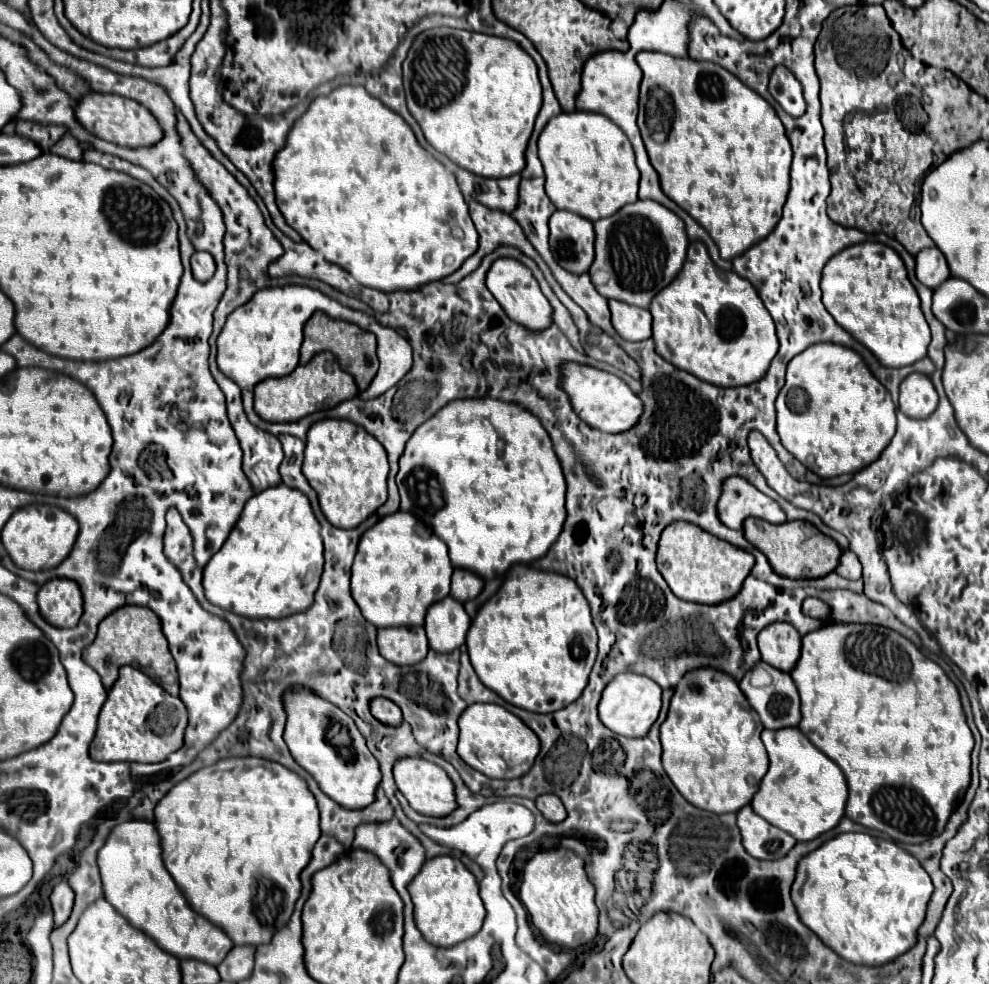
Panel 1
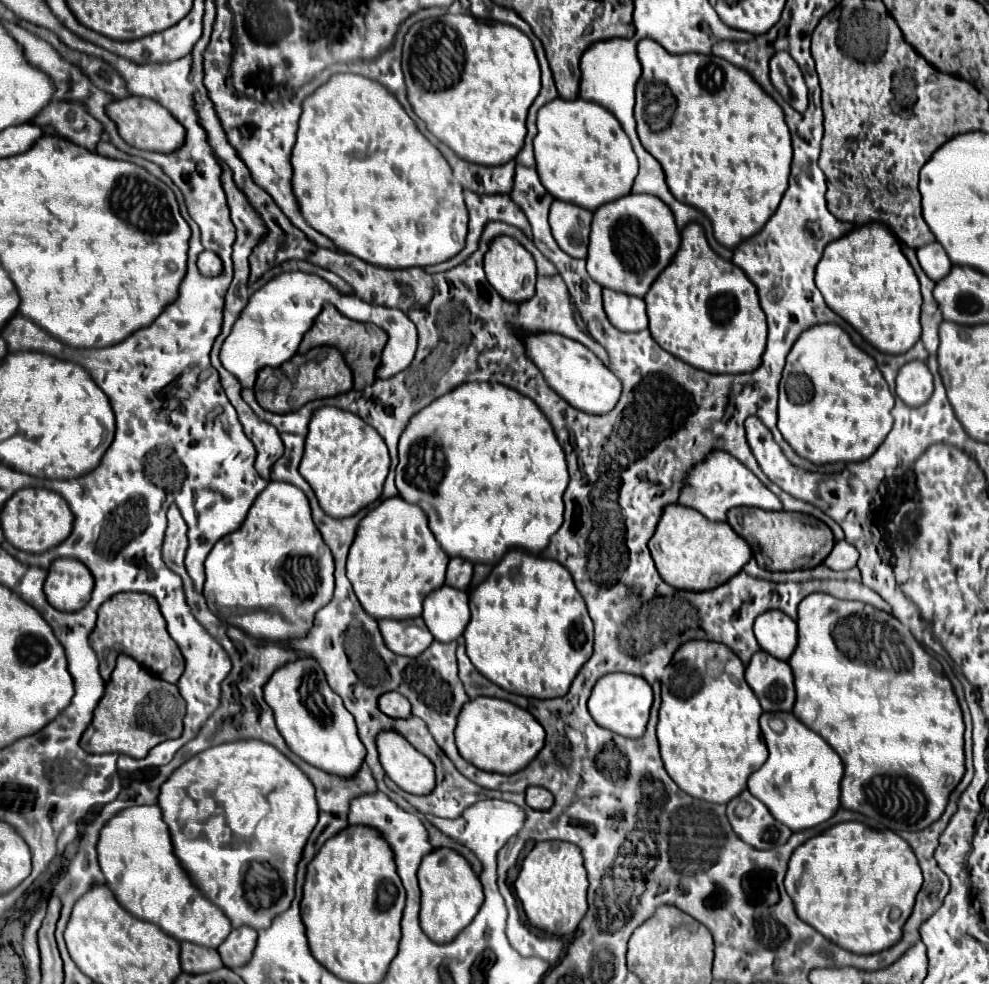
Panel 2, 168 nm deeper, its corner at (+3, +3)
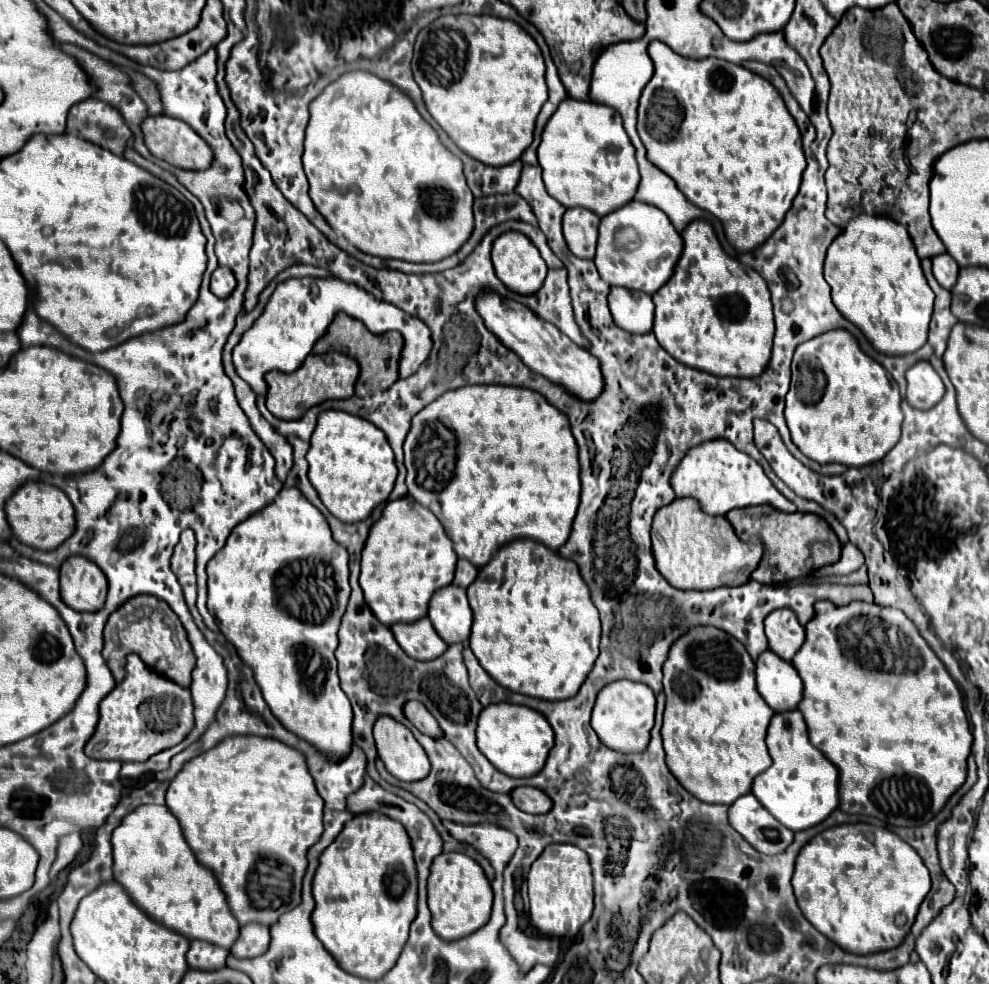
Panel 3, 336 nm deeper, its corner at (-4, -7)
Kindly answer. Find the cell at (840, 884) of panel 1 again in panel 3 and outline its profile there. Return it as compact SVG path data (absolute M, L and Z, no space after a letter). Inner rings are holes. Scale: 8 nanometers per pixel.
M858 822L858 824L840 824L834 828L828 828L820 834L816 834L798 854L796 858L796 870L794 870L794 878L792 878L792 886L794 886L794 894L798 900L800 910L804 912L804 916L834 944L840 944L844 950L850 950L852 954L874 954L880 950L888 950L892 946L898 946L904 940L904 934L908 934L914 918L916 918L916 910L920 906L920 902L926 898L928 890L930 890L930 874L928 868L924 866L922 858L916 854L916 850L912 850L912 846L908 846L900 836L896 836L892 830L884 828L884 826L872 826L866 822Z

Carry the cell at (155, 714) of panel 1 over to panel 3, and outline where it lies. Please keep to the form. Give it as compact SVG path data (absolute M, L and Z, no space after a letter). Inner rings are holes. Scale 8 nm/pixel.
M130 654L126 662L126 678L100 702L100 720L92 738L84 746L84 754L96 760L144 762L152 754L182 742L192 726L190 688L156 674L138 654Z

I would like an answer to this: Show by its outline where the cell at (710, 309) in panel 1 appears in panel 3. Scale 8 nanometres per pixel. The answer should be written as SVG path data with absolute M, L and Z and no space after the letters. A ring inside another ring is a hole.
M704 218L692 220L682 230L682 240L684 252L674 268L672 278L652 296L656 304L654 334L660 346L678 362L702 372L712 372L714 376L760 376L770 360L774 338L774 314L766 280L754 268L744 266L736 258L728 256L712 224Z

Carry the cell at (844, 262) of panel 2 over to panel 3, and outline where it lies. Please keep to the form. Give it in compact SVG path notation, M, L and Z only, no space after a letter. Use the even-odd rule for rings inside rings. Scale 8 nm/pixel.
M870 214L852 218L828 248L824 278L832 288L836 308L864 332L878 352L902 356L926 344L934 292L924 278L908 230L892 218Z

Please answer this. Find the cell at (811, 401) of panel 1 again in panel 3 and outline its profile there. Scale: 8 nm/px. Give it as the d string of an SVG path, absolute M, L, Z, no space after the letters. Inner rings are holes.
M842 328L814 336L796 348L792 360L792 384L790 392L786 394L784 416L792 434L792 442L802 454L820 464L838 462L856 468L882 460L890 448L896 446L902 424L898 386L884 366L866 356L860 350L856 338Z

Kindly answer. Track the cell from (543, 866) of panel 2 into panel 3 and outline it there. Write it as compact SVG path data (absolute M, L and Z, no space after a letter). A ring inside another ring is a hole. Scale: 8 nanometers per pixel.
M550 844L528 872L532 924L546 936L576 936L594 908L592 868L584 850L574 844Z

